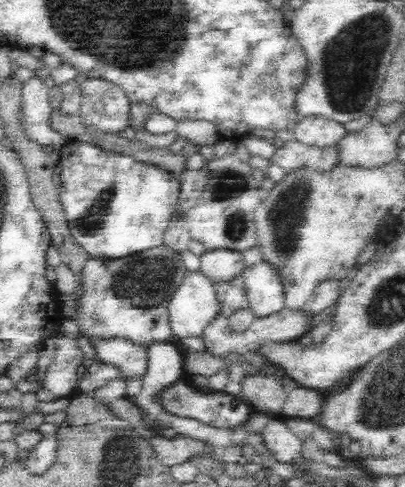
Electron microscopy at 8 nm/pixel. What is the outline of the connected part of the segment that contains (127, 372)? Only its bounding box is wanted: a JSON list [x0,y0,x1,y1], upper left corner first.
[95,339,148,379]

